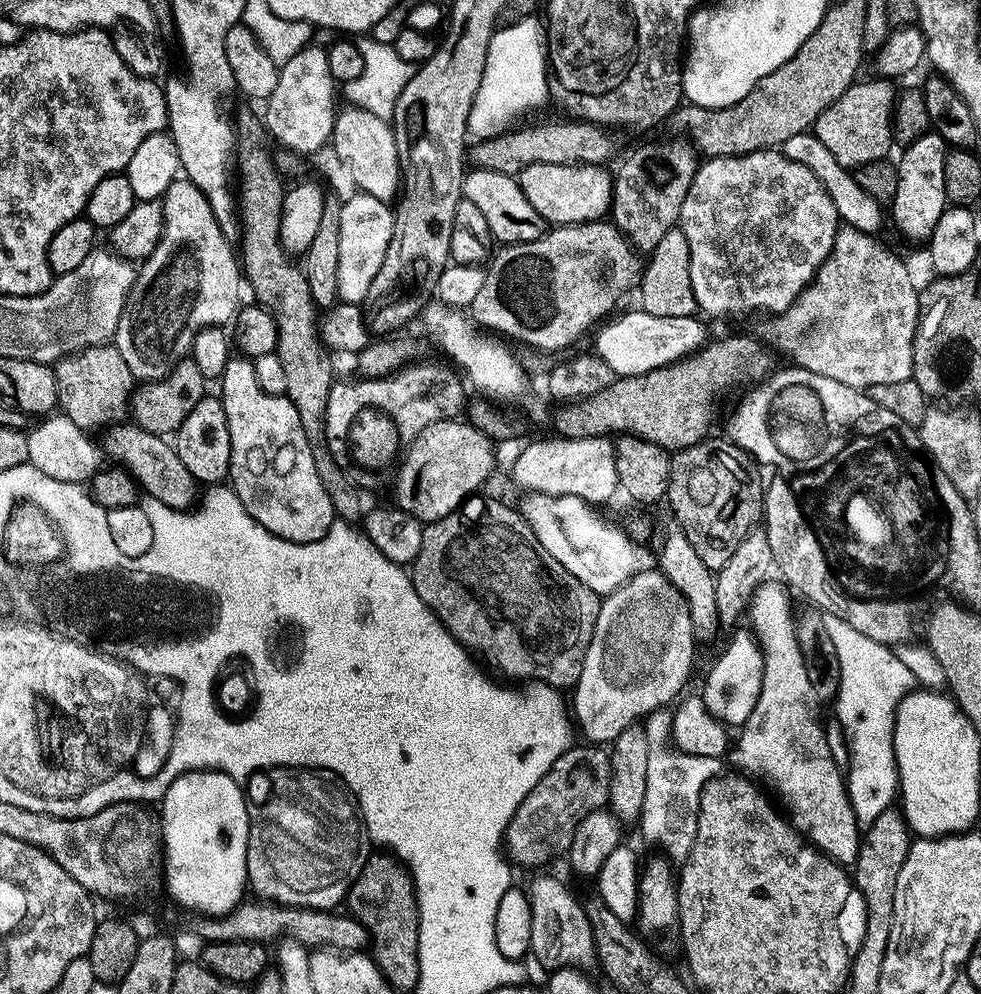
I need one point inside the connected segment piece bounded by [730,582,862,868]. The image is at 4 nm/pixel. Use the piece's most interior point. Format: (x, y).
(783, 744)

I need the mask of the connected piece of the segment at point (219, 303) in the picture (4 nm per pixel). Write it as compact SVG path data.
M177 178L165 194L164 233L149 260L143 261L139 269L136 285L128 296L128 304L124 307L122 322L116 331L114 345L121 352L126 365L140 381L148 376L144 368L140 368L140 344L152 344L156 352L164 352L164 348L172 348L178 338L182 338L184 328L196 336L207 328L224 328L235 321L241 307L240 284L242 288L242 266L238 256L232 253L233 241L227 240L220 228L218 218L214 218L214 210L198 190L198 186L187 178Z

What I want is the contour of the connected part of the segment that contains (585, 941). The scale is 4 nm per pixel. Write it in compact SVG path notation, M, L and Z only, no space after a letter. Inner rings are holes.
M540 876L532 884L532 889L527 889L526 895L531 902L531 955L535 957L537 962L546 969L546 972L559 971L562 968L575 968L577 970L582 970L587 968L586 966L596 960L596 939L593 934L593 927L590 926L587 909L583 903L579 904L576 901L576 896L563 884L560 880L555 880L552 876Z

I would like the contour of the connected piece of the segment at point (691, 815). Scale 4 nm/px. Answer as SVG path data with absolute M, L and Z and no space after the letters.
M655 749L647 766L646 799L639 829L643 838L654 846L660 846L667 857L682 866L693 852L697 840L697 818L699 816L701 794L712 780L723 772L723 763L717 759L688 755L680 750Z

